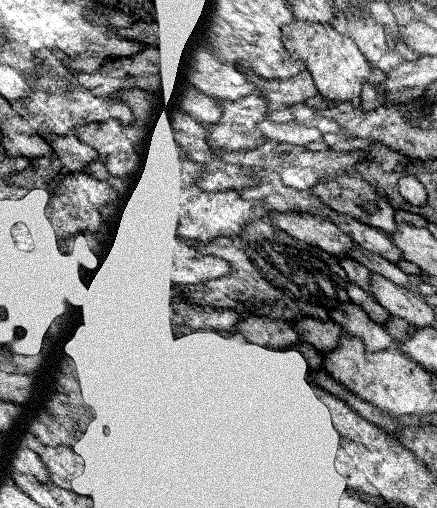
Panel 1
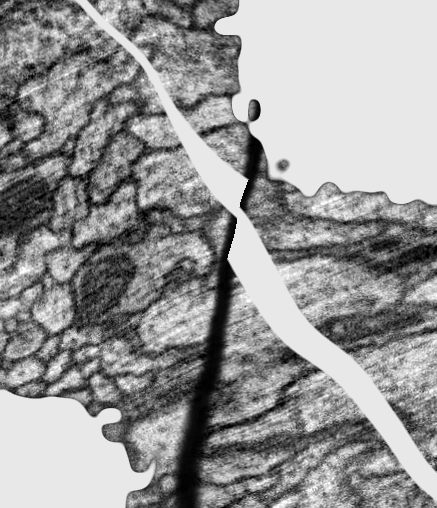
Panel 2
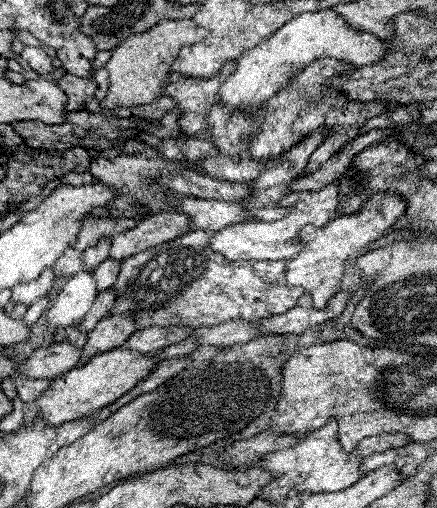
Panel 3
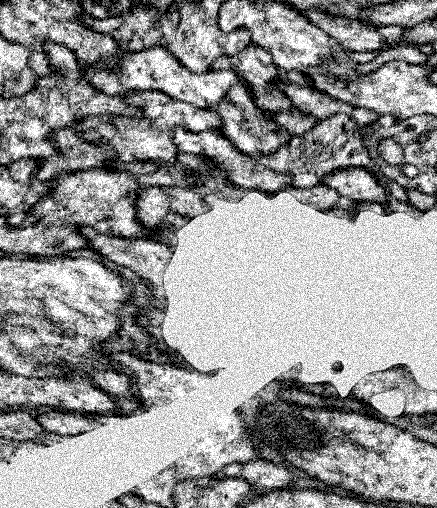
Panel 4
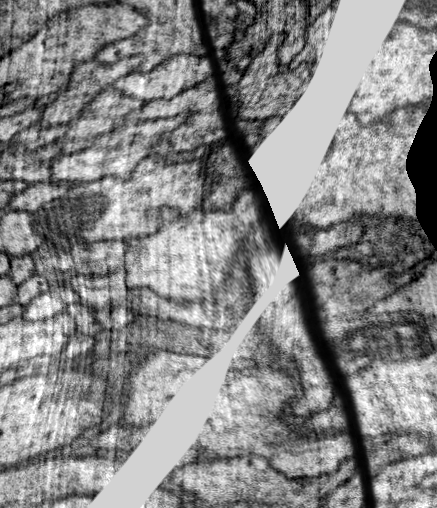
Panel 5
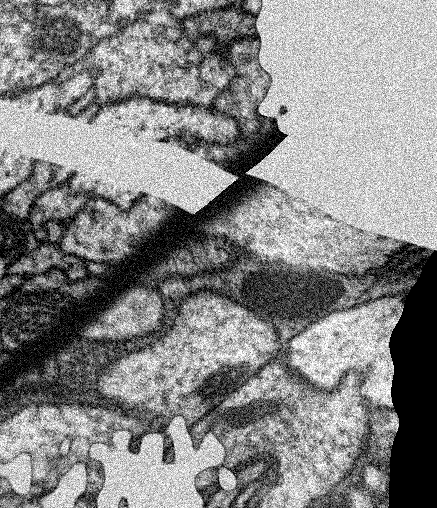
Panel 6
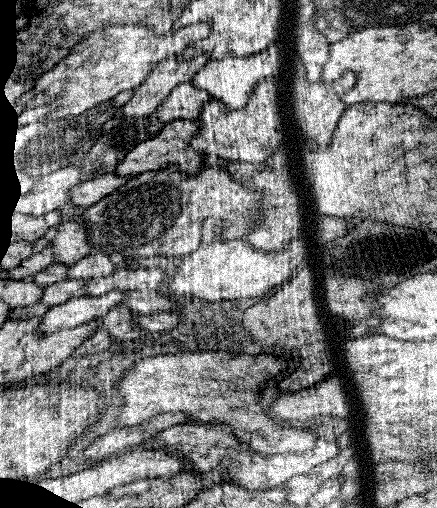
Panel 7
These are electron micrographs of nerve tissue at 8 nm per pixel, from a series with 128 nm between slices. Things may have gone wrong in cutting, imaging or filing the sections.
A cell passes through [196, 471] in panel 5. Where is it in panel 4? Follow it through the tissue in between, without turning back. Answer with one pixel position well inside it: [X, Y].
[194, 504]

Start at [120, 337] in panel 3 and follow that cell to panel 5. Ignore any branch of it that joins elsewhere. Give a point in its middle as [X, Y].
[51, 304]

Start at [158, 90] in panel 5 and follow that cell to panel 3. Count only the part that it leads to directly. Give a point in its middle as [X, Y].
[312, 34]

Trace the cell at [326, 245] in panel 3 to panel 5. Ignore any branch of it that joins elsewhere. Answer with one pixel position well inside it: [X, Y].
[168, 264]

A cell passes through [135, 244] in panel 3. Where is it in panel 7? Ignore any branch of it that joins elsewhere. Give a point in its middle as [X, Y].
[72, 244]

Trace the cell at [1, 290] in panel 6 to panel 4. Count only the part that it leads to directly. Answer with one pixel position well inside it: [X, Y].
[317, 200]

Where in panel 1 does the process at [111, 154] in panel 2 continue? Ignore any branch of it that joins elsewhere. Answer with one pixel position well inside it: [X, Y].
[235, 132]

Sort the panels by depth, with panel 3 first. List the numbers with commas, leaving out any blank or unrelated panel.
3, 1, 4, 5, 2, 7, 6

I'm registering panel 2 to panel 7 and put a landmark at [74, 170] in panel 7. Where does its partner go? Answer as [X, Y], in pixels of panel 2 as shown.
[27, 248]

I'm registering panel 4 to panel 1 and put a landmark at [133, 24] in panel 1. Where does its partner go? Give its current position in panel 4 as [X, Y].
[86, 6]

